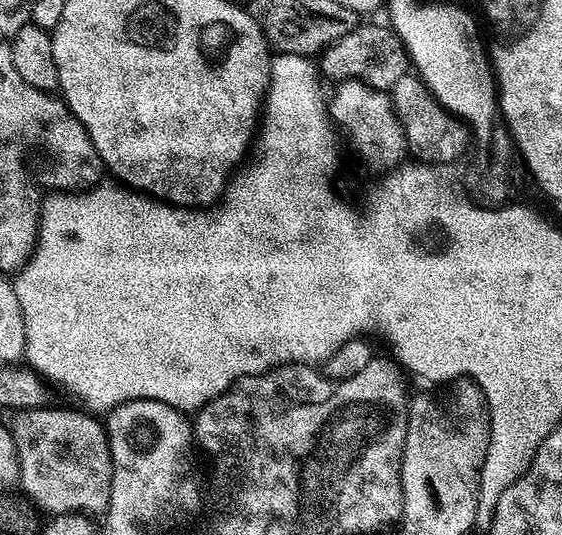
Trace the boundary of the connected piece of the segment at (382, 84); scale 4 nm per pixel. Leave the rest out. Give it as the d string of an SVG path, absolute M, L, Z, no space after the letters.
M360 24L332 45L328 45L318 58L317 65L322 76L331 83L340 81L363 81L369 87L390 91L401 75L409 72L409 58L402 39L393 28L383 25Z

